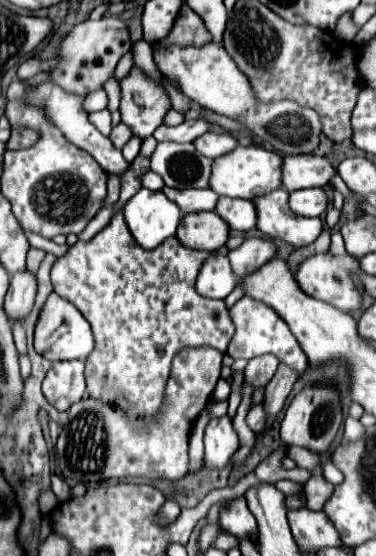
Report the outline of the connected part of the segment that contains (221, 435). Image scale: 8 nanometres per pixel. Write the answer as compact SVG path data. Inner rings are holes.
M229 416L213 418L205 428L205 462L207 468L223 468L237 452L239 440Z

